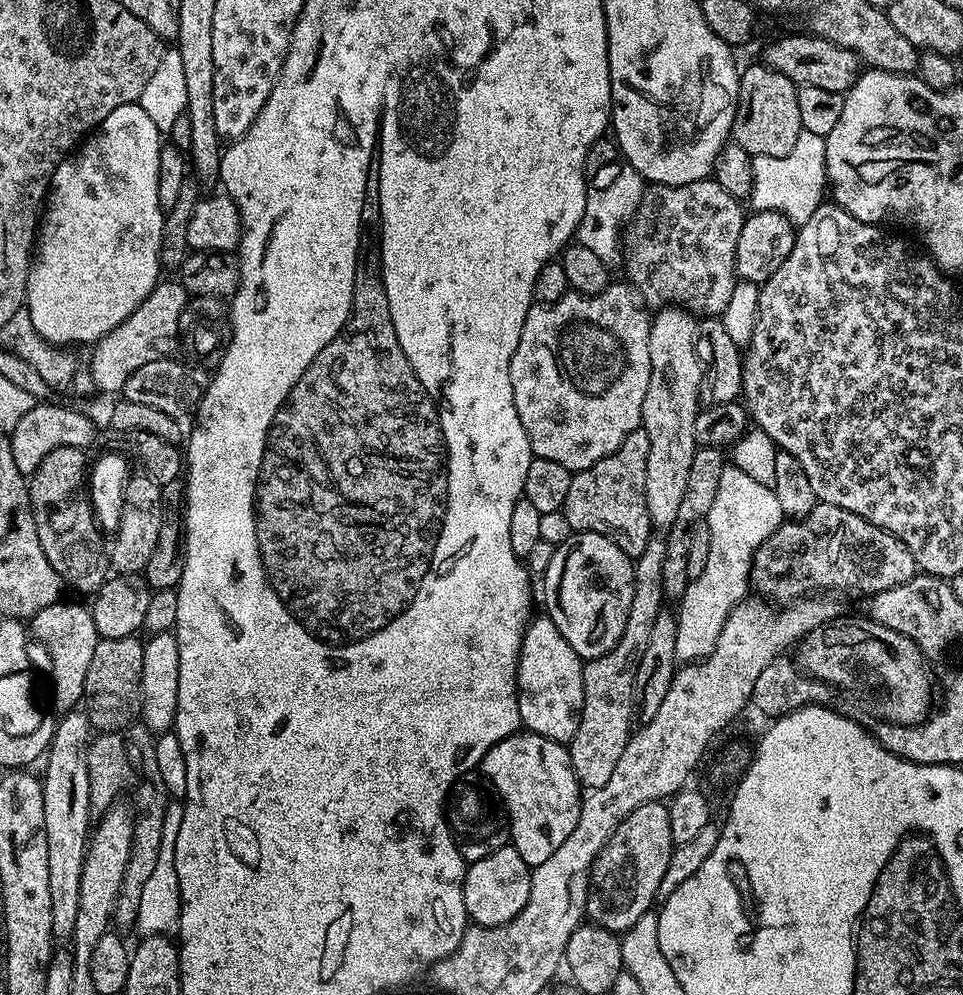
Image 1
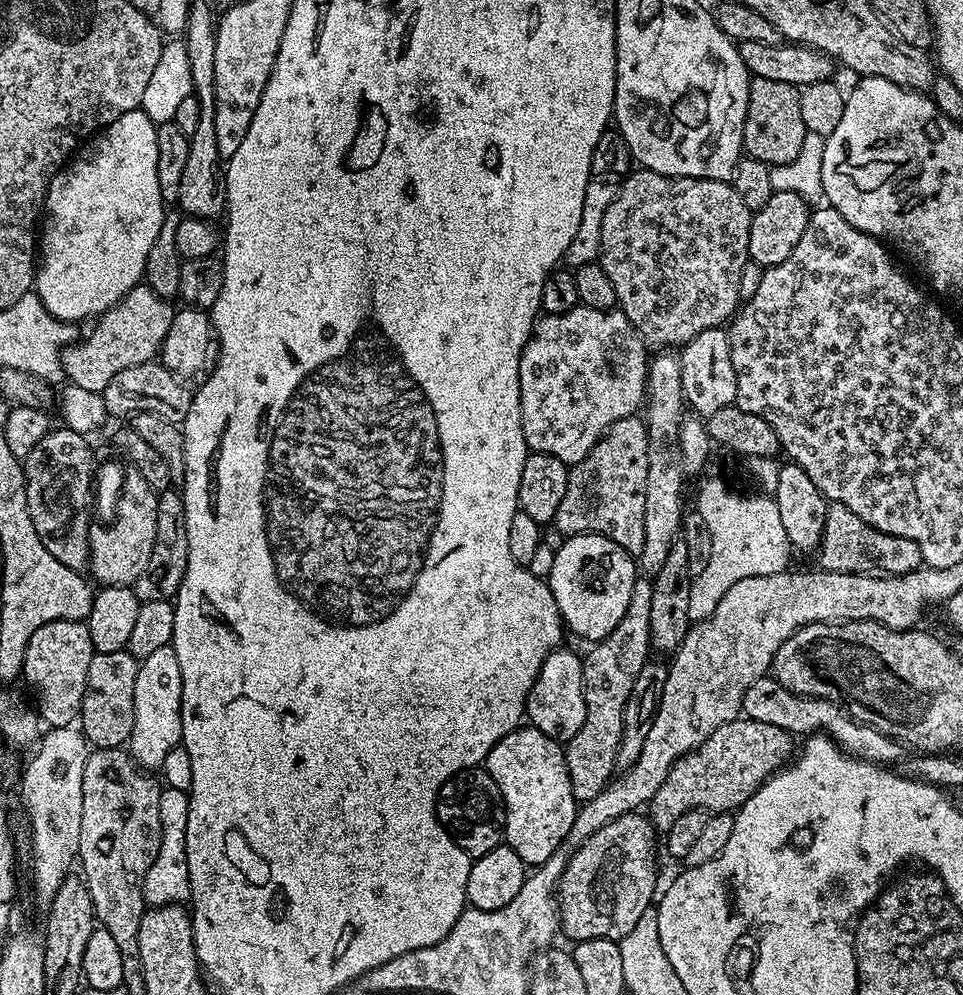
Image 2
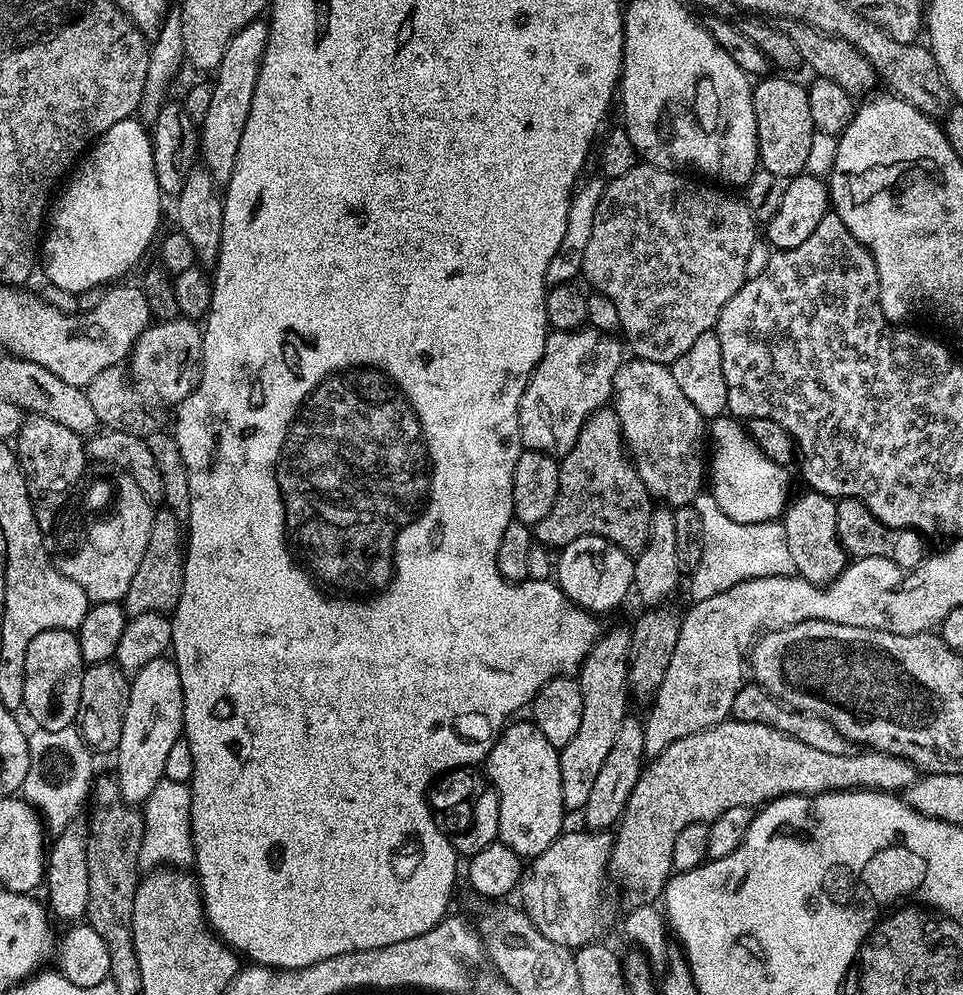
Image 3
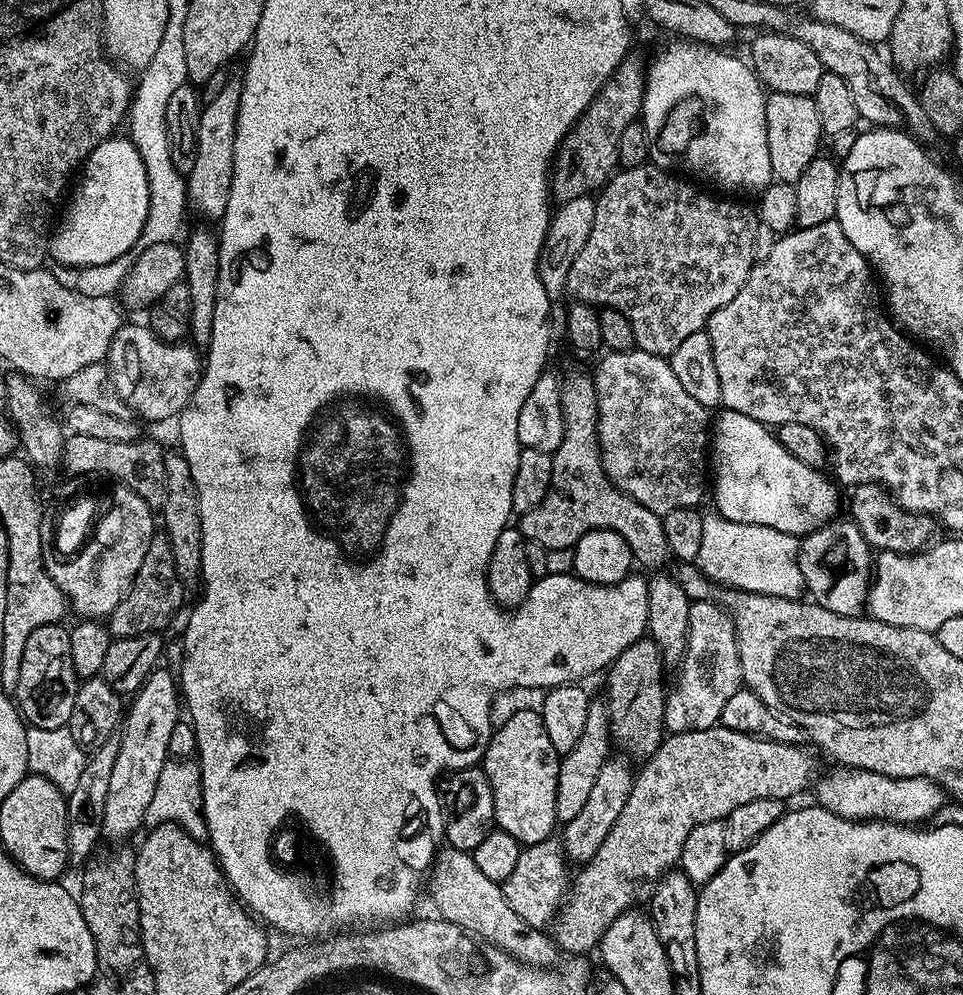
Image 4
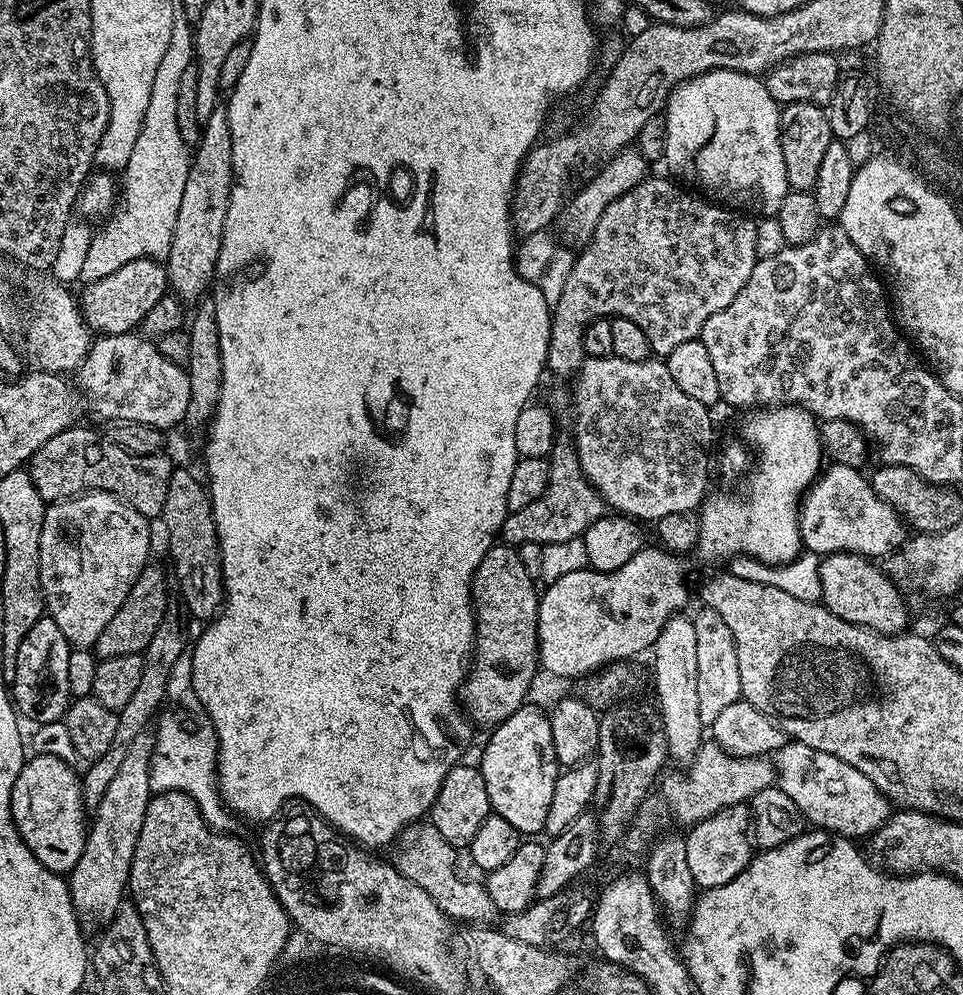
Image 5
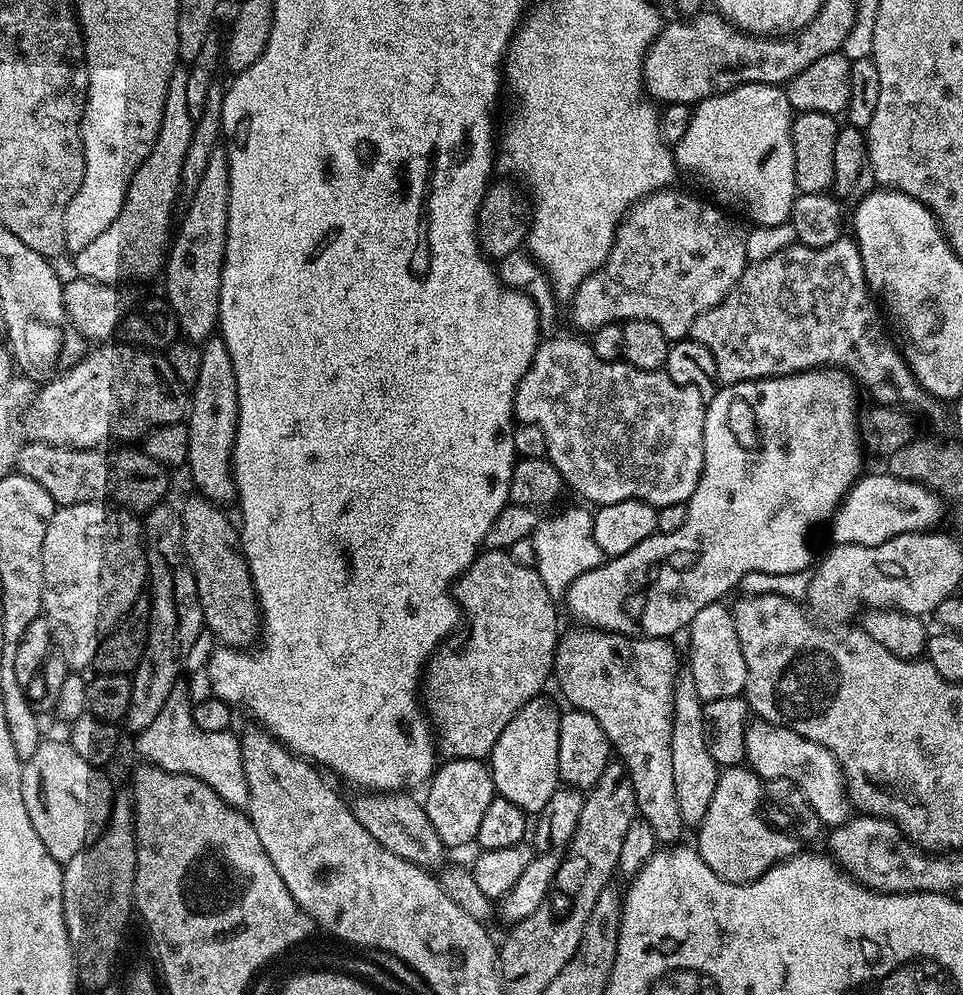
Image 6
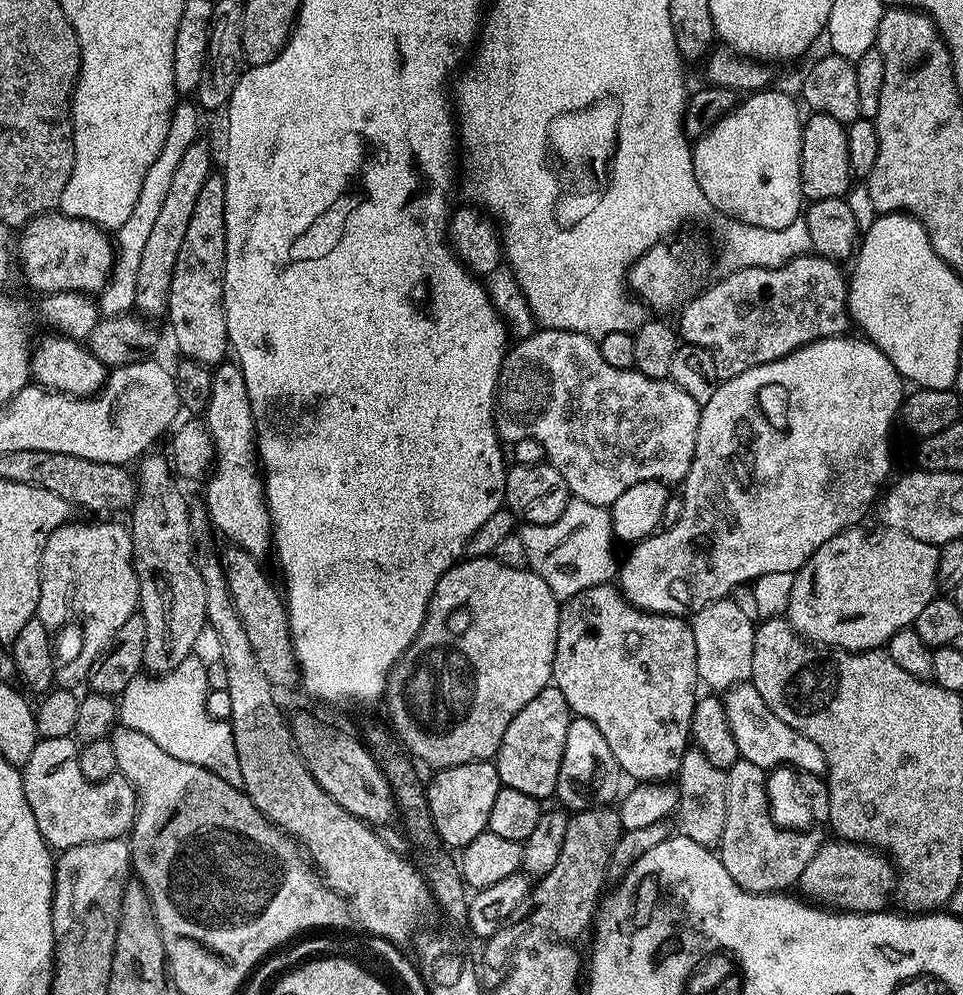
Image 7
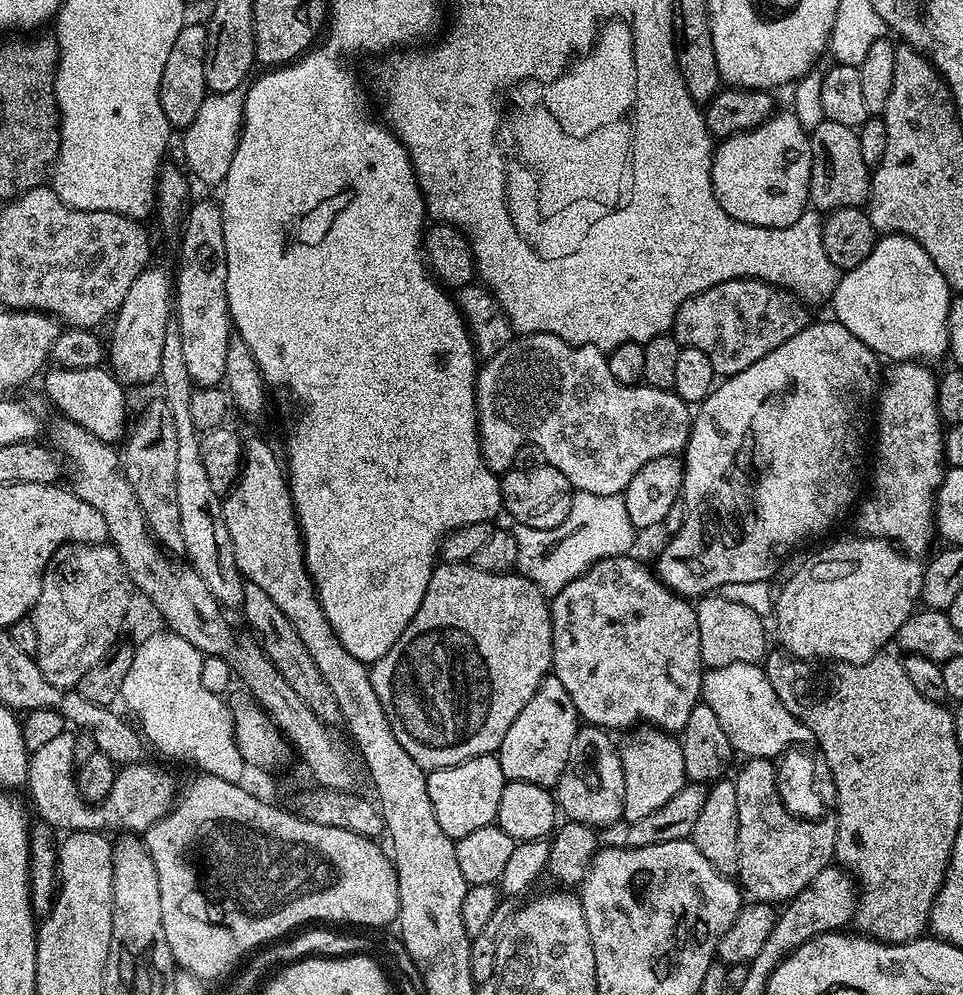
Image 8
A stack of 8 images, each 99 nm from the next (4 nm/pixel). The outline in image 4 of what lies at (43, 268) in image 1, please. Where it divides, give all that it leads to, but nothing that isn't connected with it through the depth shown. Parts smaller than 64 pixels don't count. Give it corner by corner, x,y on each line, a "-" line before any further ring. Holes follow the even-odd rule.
113,135
92,151
82,165
79,180
80,185
76,189
75,187
71,189
72,201
68,204
68,213
65,214
61,224
59,221
55,225
48,245
49,257
53,261
56,259
57,265
77,270
102,266
106,262
114,262
114,258
122,258
122,254
132,252
140,244
140,235
146,226
146,214
150,210
150,186
142,154
138,154
132,141
123,135

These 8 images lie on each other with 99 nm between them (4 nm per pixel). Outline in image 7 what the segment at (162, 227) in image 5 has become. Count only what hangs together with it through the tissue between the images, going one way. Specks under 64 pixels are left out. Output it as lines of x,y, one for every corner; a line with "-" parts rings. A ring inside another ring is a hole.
192,102
189,104
177,103
176,107
172,109
170,130
166,133
166,142
162,146
158,158
154,158
150,170
146,170
146,178
142,178
142,188
138,190
138,202
134,202
134,210
130,210
130,218
126,218
126,222
122,222
122,226
115,229
112,274
108,277
108,285
98,293
101,317
127,316
135,309
138,265
142,262
142,250
146,247
146,241
157,215
160,213
162,201
166,199
166,189
170,187
170,181
172,181
178,161
186,155
186,149
201,135
200,116
202,117
201,109

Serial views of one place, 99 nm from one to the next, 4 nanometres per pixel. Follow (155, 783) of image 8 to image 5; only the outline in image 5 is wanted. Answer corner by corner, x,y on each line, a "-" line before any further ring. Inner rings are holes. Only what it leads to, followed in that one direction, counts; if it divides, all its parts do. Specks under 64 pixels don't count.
36,754
25,759
12,787
12,817
22,842
46,870
61,874
71,873
82,858
90,827
89,821
84,821
84,786
74,768
57,757

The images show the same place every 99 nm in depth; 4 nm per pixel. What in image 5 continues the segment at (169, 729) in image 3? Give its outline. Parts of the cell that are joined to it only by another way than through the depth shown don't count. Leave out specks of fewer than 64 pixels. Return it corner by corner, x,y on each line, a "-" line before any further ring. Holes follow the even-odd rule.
148,734
134,738
130,754
126,754
106,794
102,794
102,802
94,810
96,821
91,821
82,858
78,858
67,877
72,905
81,918
89,916
99,922
110,921
120,905
125,903
138,834
142,834
142,822
146,822
146,806
154,795
150,786
152,741
153,737

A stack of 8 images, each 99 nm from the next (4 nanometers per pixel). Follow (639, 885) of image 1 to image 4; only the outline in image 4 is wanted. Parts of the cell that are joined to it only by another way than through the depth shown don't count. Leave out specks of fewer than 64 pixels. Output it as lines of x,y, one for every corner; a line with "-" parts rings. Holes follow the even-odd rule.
549,838
537,844
523,845
518,854
518,862
514,865
514,871
502,885
506,894
506,902
510,902
510,910
514,910
514,914
518,914
518,918
522,918
522,922
541,930
547,929
555,921
556,913
559,912
564,897
568,894
570,887
568,868
570,869
570,864
564,855
564,845
559,839

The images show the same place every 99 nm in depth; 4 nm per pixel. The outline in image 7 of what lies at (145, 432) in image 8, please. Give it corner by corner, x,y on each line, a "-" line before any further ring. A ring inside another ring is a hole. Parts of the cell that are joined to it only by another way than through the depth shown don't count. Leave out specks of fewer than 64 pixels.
148,454
139,461
138,467
138,483
136,486
136,500
132,503
130,509
130,531
132,534
132,558
136,566
136,576
140,579
140,602
138,605
138,614
146,622
146,650
144,651
144,668
149,673
159,674
161,672
169,672
174,670
174,666
178,666
178,662
182,662
186,657
193,655
196,643
200,640
200,635
206,632
206,625
208,622
208,615
206,614
206,584
202,582
202,574
196,569
196,562
194,559
194,537
190,530
190,522
188,521
188,510
190,507
190,500
180,493
180,488
177,477
174,475
174,469
167,457
167,455
160,454
160,456
152,456

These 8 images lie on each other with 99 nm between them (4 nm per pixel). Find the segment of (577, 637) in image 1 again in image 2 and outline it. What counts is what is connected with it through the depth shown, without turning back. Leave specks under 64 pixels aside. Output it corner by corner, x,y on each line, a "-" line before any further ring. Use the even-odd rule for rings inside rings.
587,532
581,536
569,536
563,541
564,545
559,545
554,554
554,566
550,566
550,574
546,578
548,588
554,594
554,602
558,602
558,610
560,611
561,618
564,619
565,627
569,633
572,632
576,636
581,636
582,639
588,640
587,642
599,642
607,638
610,630
614,630
614,626
618,626
618,622
622,622
623,615
626,614
626,606
630,606
631,588
634,582
638,579
638,564
637,561
625,550
622,546
618,546
618,542
614,542
605,536
599,536
593,532

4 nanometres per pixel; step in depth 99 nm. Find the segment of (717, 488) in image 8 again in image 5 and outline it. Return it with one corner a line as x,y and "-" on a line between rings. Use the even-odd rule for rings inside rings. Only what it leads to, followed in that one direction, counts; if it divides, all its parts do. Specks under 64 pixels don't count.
782,404
779,406
760,406
755,410
748,410
743,413
744,421
740,424
740,432
745,436
743,439
749,445
756,444
756,452
754,448
754,460
756,456
756,469
748,476
748,489
745,490
744,496
727,496
726,493
720,492
717,496
709,495
704,503
698,509
700,518
700,537
696,543
695,551
700,552
700,556
704,560
725,560
731,561
737,556
752,556
756,560
761,560
764,564
788,564
790,561
796,559
802,551
800,542
800,502
804,498
804,493
812,487
812,483
816,481
816,477
822,471
822,463
825,459
823,447
820,442
820,429
818,427
817,417
813,416
807,408
802,408
794,404
-
645,546
616,572
596,572
585,566
551,581
548,589
543,589
536,619
539,667
543,671
545,668
552,676
587,677
603,666
627,661
632,658
628,656
636,656
639,652
647,653
662,626
666,626
671,616
677,615
688,600
688,588
684,585
684,568
680,560
679,555
665,552
659,546

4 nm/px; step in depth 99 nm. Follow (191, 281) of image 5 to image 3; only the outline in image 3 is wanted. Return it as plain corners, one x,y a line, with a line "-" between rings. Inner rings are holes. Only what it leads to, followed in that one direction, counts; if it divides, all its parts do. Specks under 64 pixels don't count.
263,19
242,26
230,38
230,46
226,46
226,54
222,54
222,62
214,70
213,97
204,120
198,124
198,152
203,167
210,170
217,185
227,186
234,174
238,145
242,142
242,130
246,130
246,118
250,118
250,102
254,102
254,86
267,41
268,25

